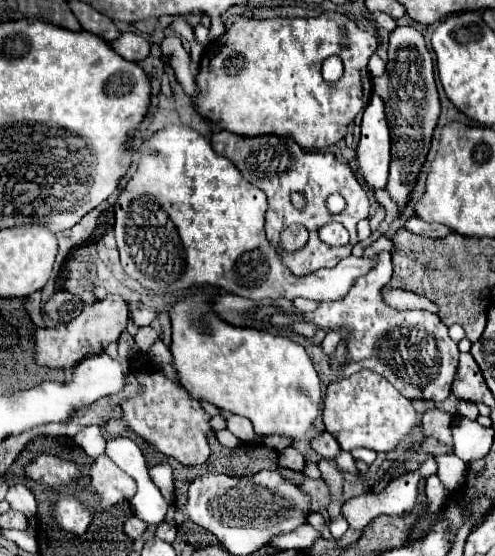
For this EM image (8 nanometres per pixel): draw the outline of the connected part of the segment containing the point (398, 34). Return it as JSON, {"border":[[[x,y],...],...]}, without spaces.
{"border":[[[398,26],[390,34],[386,72],[380,78],[374,78],[372,82],[374,82],[374,92],[382,96],[386,104],[386,118],[392,136],[392,162],[390,162],[390,178],[386,190],[392,196],[392,200],[398,204],[398,208],[402,208],[424,164],[424,158],[430,148],[432,130],[440,116],[440,102],[434,84],[432,58],[422,34],[416,28]]]}

